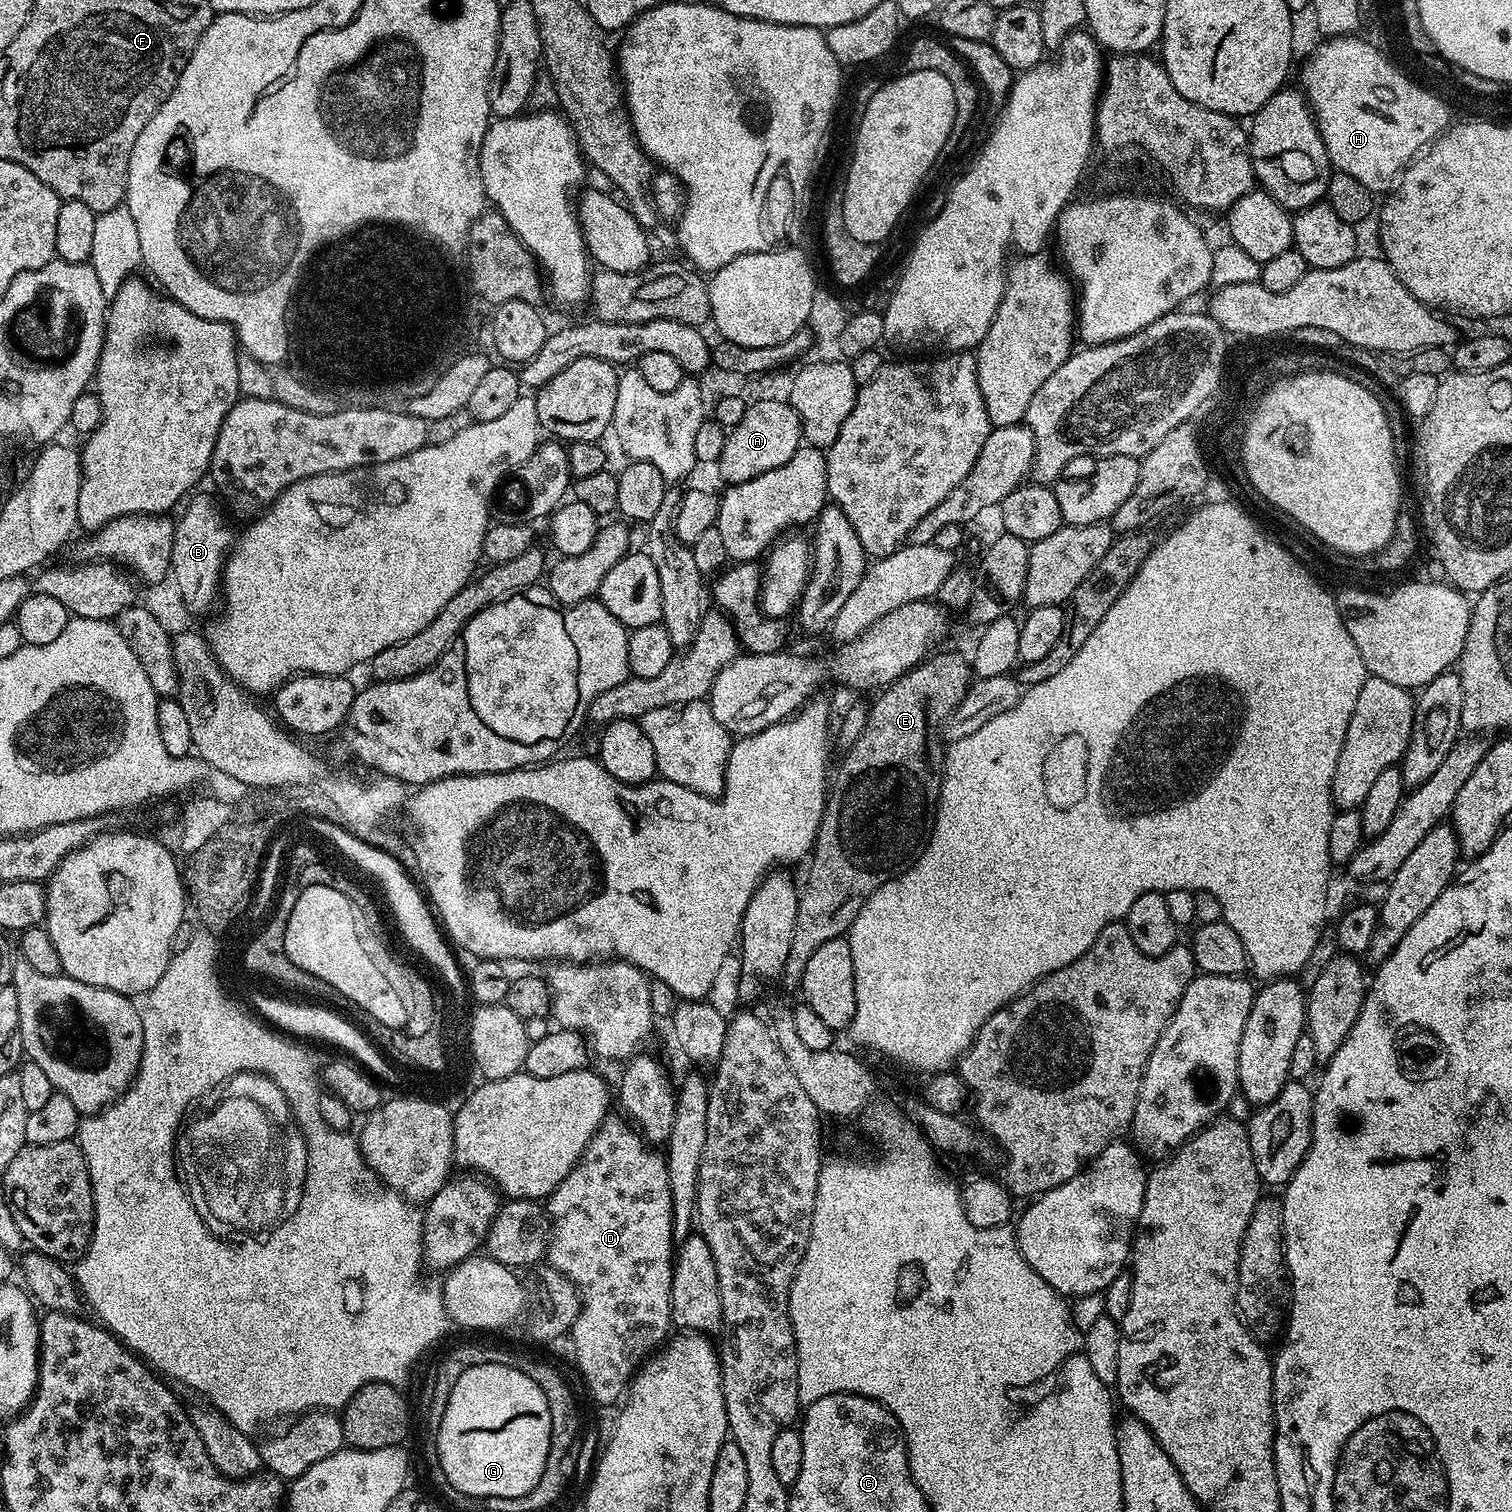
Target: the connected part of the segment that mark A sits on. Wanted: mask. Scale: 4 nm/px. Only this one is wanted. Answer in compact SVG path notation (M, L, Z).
M753 399L745 407L742 414L742 422L738 422L738 426L731 428L728 432L726 442L722 446L718 469L720 468L721 478L728 484L741 484L758 474L766 474L766 470L774 470L778 466L790 462L790 458L794 458L794 454L802 447L800 419L795 410L792 409L791 404L785 402L783 399L780 399L781 401L755 400Z

